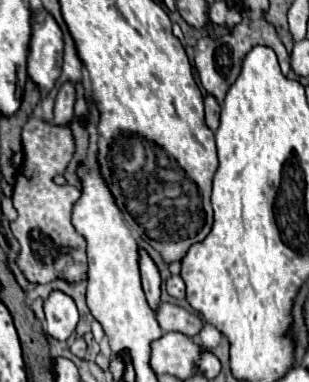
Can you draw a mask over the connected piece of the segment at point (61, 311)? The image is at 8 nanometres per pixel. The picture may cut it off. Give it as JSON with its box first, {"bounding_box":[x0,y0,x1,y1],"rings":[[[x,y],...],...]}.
{"bounding_box":[44,290,78,340],"rings":[[[52,290],[48,294],[44,300],[44,314],[48,324],[46,332],[56,340],[66,340],[78,324],[78,310],[74,300],[60,290]]]}

